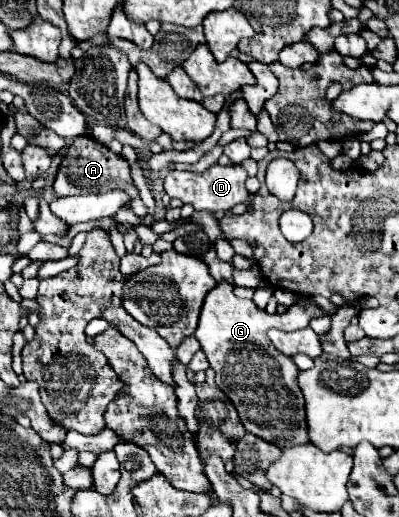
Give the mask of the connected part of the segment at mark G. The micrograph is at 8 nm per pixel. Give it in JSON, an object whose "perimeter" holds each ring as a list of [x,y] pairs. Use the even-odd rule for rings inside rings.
{"perimeter":[[[219,282],[213,292],[205,298],[201,308],[199,326],[195,338],[201,344],[211,368],[215,370],[217,386],[231,398],[239,418],[249,434],[261,436],[279,448],[289,448],[291,444],[309,444],[307,420],[305,420],[305,400],[297,384],[299,368],[295,362],[281,354],[267,338],[269,328],[277,330],[297,330],[307,328],[313,318],[331,316],[333,312],[321,310],[315,302],[291,306],[285,314],[267,314],[257,308],[253,300],[241,300],[233,294],[233,286]]]}

